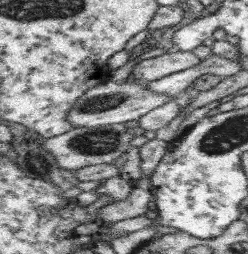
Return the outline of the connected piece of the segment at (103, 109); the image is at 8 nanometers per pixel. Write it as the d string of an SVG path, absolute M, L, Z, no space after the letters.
M128 79L123 82L105 81L100 82L87 92L83 92L73 104L72 110L67 114L67 121L73 124L73 127L94 127L110 124L129 122L137 120L139 116L147 114L149 110L173 100L171 95L155 93L147 89L147 81Z

